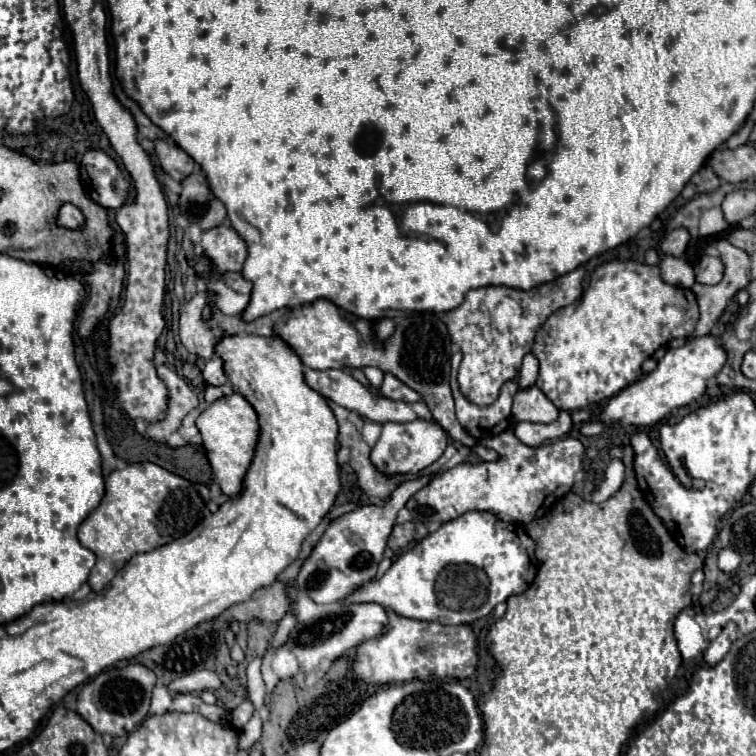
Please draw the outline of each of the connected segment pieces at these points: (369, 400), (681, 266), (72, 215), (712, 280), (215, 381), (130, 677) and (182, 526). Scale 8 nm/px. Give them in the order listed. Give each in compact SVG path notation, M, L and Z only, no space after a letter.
M304 369L304 381L308 387L312 387L316 393L320 393L326 399L332 399L334 403L352 409L360 413L366 419L372 419L376 423L386 423L386 421L398 421L398 423L408 423L414 419L424 419L424 421L434 421L430 409L426 407L424 401L418 403L404 403L404 401L392 401L386 397L372 395L362 383L358 383L350 373L342 369L326 369L326 371L314 371L314 369Z
M666 255L660 263L660 271L662 271L662 279L666 279L666 283L670 283L670 285L686 287L686 289L690 289L694 285L694 269L682 257Z
M64 203L58 211L58 219L56 219L58 227L64 227L64 229L72 229L72 231L80 231L84 227L84 215L82 211L72 205L72 203Z
M704 255L698 263L698 273L696 273L696 281L704 283L704 285L716 285L722 281L724 275L724 265L718 257L708 257Z
M214 355L214 357L206 363L206 367L204 367L202 375L204 375L204 379L206 379L206 383L208 383L208 385L218 386L226 384L224 363L222 363L222 359L220 359L218 355Z
M130 663L126 667L106 669L100 675L96 675L92 681L88 681L78 693L78 713L98 733L108 733L112 737L128 735L148 715L154 685L156 685L156 675L144 665Z
M148 461L112 470L103 464L106 493L100 505L78 527L80 545L96 555L96 565L88 577L92 591L102 591L132 555L152 551L190 533L204 519L208 501L202 485L190 483Z

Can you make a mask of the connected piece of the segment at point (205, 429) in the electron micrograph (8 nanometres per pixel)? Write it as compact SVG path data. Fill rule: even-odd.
M240 393L222 397L202 411L202 415L196 419L196 427L200 429L200 435L204 439L204 449L222 493L228 497L236 497L242 489L242 479L250 467L258 443L260 429L254 407Z

